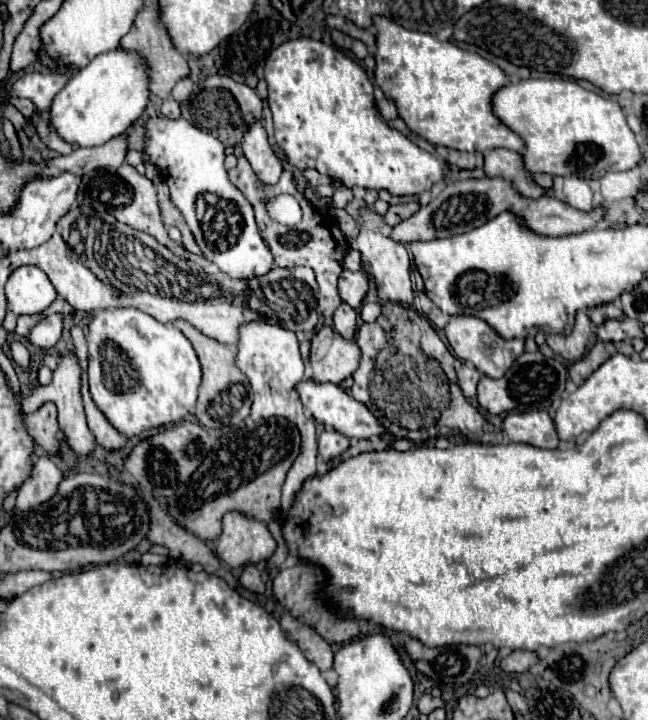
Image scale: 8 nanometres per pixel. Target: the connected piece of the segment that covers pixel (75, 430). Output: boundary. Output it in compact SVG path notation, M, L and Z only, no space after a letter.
M66 353L60 357L58 369L52 375L52 381L46 387L36 387L32 391L30 397L22 400L22 409L24 413L37 411L39 399L46 401L54 401L58 407L58 425L60 431L64 433L64 439L68 443L70 449L74 449L76 455L90 455L94 449L94 437L86 425L86 413L84 413L84 405L82 405L82 395L80 395L80 365L76 361L76 357L72 353Z

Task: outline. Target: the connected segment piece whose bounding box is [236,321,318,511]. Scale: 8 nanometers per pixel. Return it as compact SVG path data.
M266 321L244 323L238 329L236 367L248 377L248 381L252 385L254 401L252 401L250 417L254 421L268 419L268 417L286 417L298 427L298 431L302 435L300 465L292 465L292 469L288 471L286 483L282 487L282 511L288 511L302 481L306 481L308 477L312 477L316 473L316 453L318 453L316 425L314 425L314 421L304 417L302 401L300 401L300 395L296 389L304 377L304 361L298 351L298 339L292 331L286 331L280 325L270 325Z

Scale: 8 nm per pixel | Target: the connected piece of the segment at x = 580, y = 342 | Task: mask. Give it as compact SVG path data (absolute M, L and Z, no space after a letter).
M578 311L576 313L576 323L572 333L568 335L546 335L546 343L564 359L568 361L576 361L586 353L586 345L588 339L592 335L592 321L588 319L586 311Z

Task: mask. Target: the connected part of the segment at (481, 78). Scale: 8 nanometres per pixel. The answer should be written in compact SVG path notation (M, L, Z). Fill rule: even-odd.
M374 17L374 27L374 81L396 103L400 119L412 133L432 145L458 151L486 151L494 147L522 151L522 139L496 119L490 107L494 91L508 83L498 65L476 53L462 51L450 41L438 41L430 33L404 29L386 17Z

